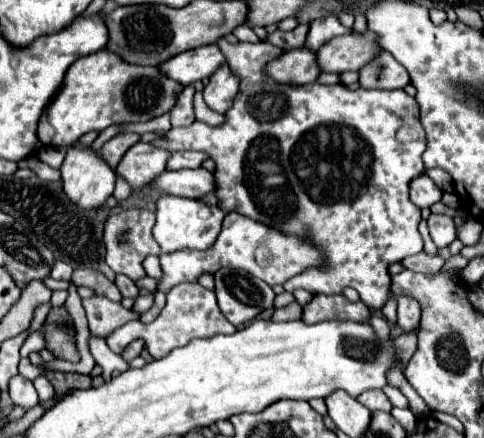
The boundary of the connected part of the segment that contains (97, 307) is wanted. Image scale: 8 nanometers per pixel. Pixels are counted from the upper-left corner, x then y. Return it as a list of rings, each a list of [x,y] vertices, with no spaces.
[[[95,295],[91,299],[83,299],[83,307],[89,319],[89,331],[99,337],[107,337],[113,327],[121,327],[131,319],[139,319],[139,313],[133,309],[125,309],[121,303],[113,303],[107,297]]]

